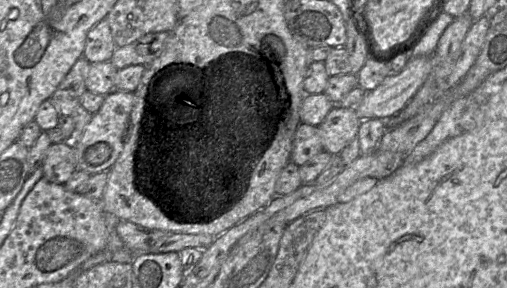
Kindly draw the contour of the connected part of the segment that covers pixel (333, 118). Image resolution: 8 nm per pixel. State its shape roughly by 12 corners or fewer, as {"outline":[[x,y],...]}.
{"outline":[[333,107],[318,126],[323,151],[340,154],[358,134],[353,108]]}

